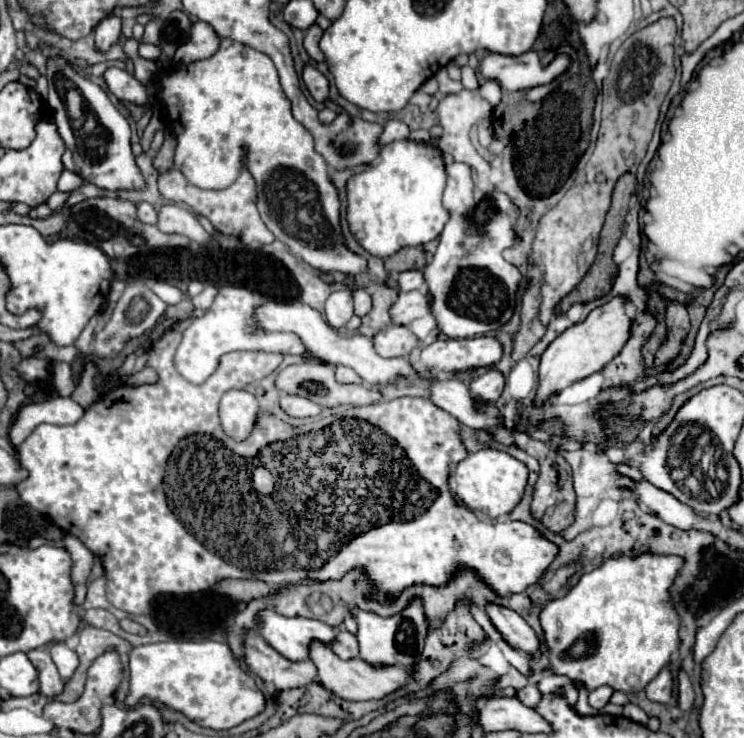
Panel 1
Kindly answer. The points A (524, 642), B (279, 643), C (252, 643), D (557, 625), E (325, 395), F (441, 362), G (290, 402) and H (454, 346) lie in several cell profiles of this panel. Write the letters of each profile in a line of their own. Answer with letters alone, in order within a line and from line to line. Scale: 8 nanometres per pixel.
A
B
C
D
E
F H
G

